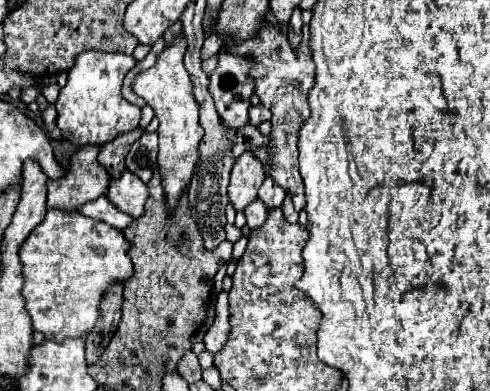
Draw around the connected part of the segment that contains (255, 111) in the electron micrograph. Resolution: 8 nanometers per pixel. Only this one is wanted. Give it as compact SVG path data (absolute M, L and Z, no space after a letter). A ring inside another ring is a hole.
M258 104L258 106L252 106L252 108L250 108L250 124L260 126L262 122L266 122L266 120L270 120L270 118L272 118L272 112L270 112L270 108L266 108L264 104Z

